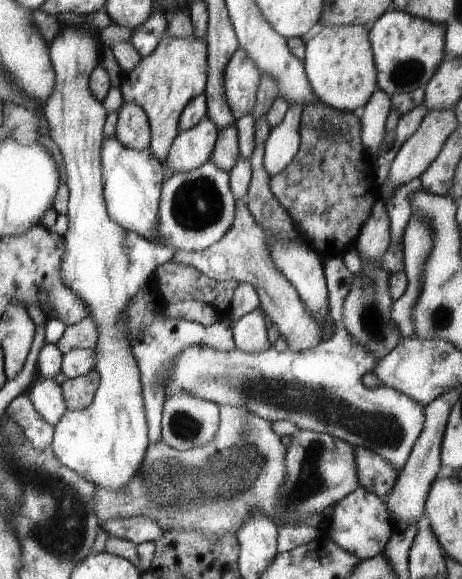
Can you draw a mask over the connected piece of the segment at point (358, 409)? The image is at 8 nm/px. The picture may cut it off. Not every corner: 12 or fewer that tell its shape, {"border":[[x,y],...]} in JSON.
{"border":[[325,262],[331,340],[173,358],[187,392],[327,433],[401,470],[425,408],[363,384],[343,324],[352,274]]}

